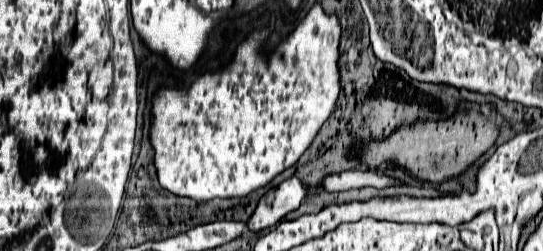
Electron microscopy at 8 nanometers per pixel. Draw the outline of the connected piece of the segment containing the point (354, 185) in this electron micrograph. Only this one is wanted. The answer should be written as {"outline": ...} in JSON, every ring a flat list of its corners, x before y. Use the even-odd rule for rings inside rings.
{"outline":[[342,171,336,175,324,177,324,191,348,191,348,189,362,189,362,187,376,187,376,189,386,189,400,185,396,177,390,175,378,175,376,171]]}

